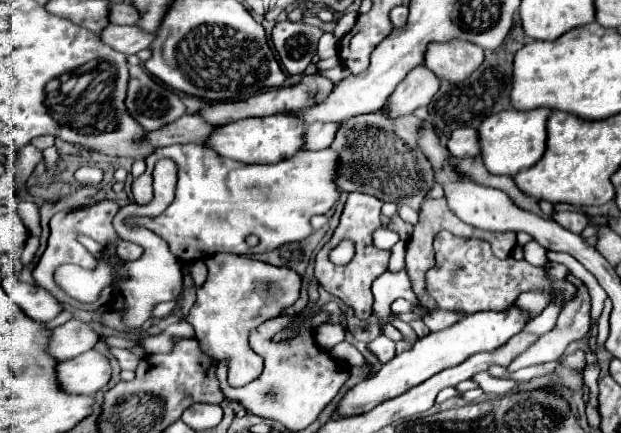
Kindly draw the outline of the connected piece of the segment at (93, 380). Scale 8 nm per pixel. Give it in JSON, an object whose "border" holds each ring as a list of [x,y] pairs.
{"border":[[[90,349],[74,359],[56,363],[56,383],[64,393],[92,395],[110,381],[110,365],[104,355]]]}

